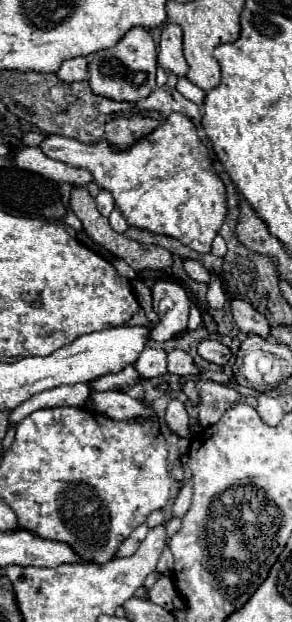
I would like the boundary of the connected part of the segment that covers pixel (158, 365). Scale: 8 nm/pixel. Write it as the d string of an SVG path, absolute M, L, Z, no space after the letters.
M146 347L138 361L136 361L136 371L144 377L144 379L154 379L154 377L160 377L166 373L166 351L156 347L156 349L150 349Z

